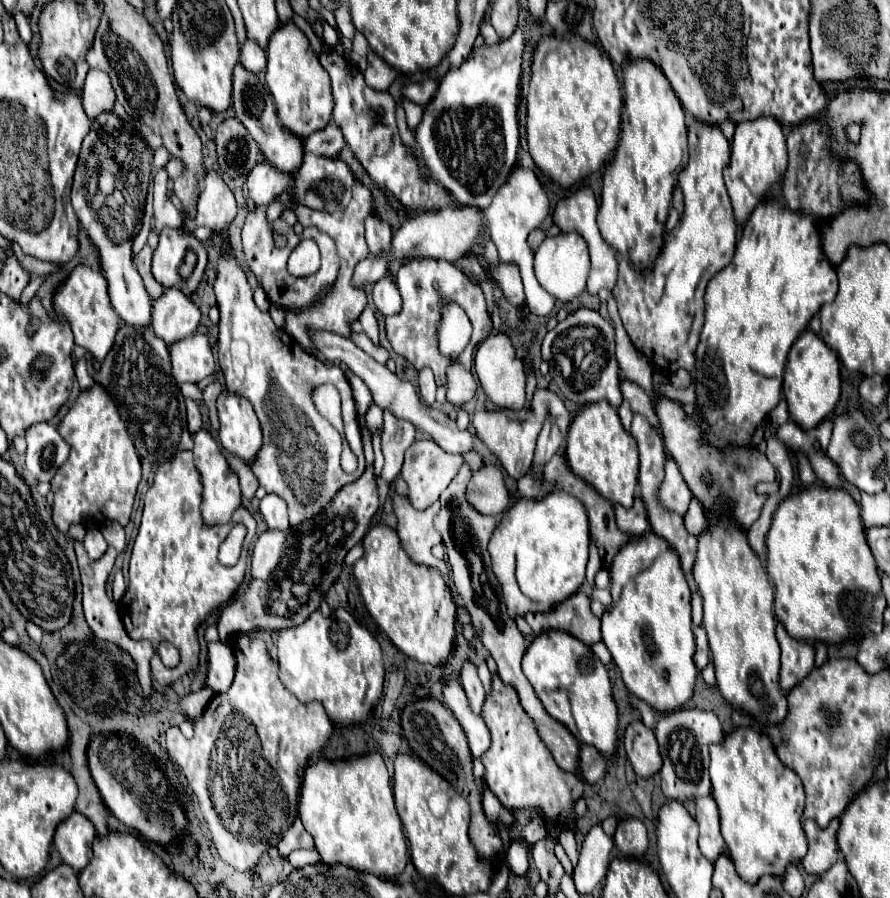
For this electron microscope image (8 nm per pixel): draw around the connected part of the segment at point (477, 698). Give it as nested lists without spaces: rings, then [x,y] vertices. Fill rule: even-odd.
[[[464,662],[462,672],[460,672],[460,680],[462,680],[464,692],[468,694],[468,702],[472,706],[472,712],[480,714],[482,712],[482,702],[484,702],[484,688],[480,684],[476,668],[470,662]]]

